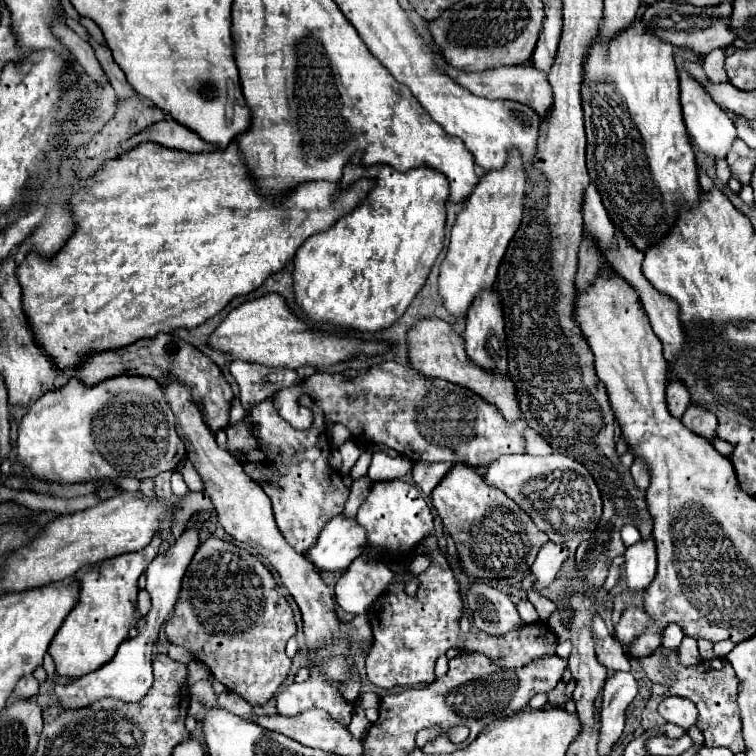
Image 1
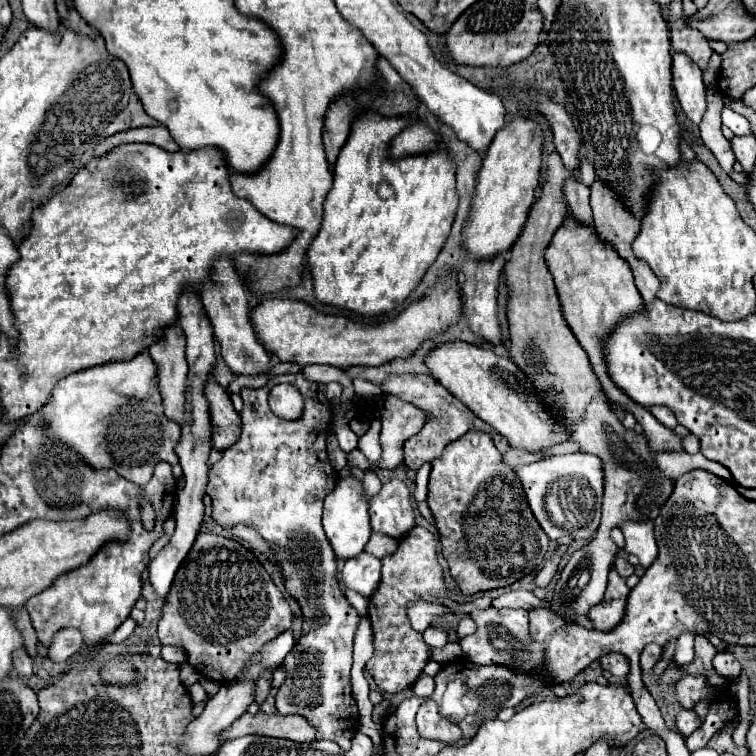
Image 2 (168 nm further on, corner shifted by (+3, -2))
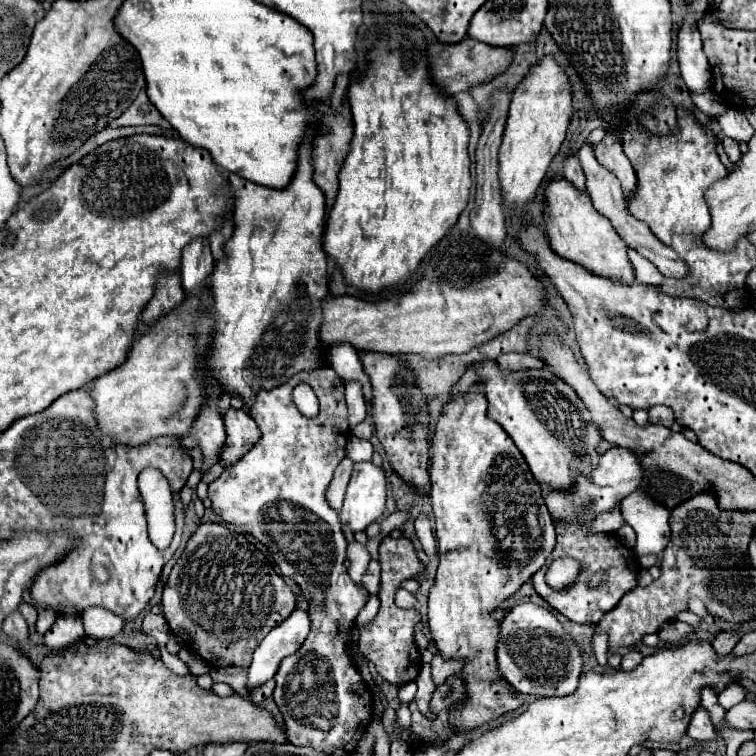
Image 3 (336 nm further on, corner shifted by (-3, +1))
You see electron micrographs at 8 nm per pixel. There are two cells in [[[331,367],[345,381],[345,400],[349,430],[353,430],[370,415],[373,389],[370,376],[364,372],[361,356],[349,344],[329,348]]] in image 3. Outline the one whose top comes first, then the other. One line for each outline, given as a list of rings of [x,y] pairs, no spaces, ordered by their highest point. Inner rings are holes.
[[[340,344],[328,350],[331,354],[331,367],[335,369],[337,376],[345,382],[356,381],[361,385],[365,402],[370,406],[373,399],[370,376],[364,372],[361,356],[356,349],[349,344]]]
[[[356,381],[345,382],[345,400],[349,430],[353,430],[370,415],[370,409],[361,392],[361,385]]]

